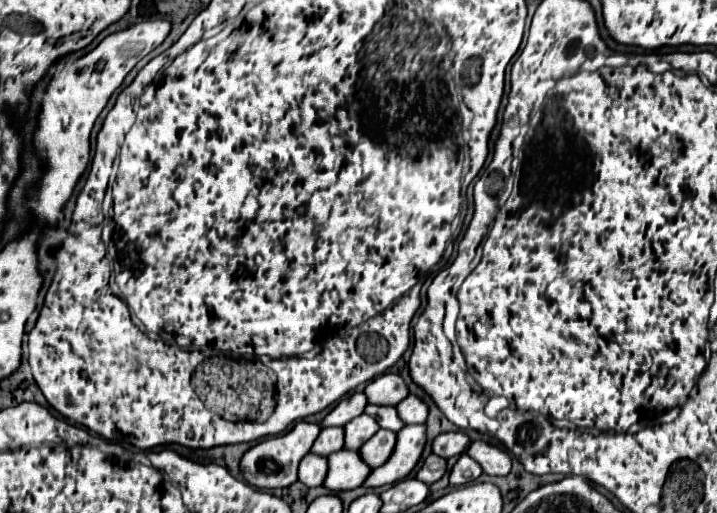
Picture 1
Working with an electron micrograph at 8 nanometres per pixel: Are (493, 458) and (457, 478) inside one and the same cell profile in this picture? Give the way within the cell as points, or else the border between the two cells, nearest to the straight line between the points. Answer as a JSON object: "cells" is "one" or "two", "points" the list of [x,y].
{"cells":"two","points":[[466,453],[470,458],[472,458],[472,460],[475,460],[482,467],[483,475]]}

